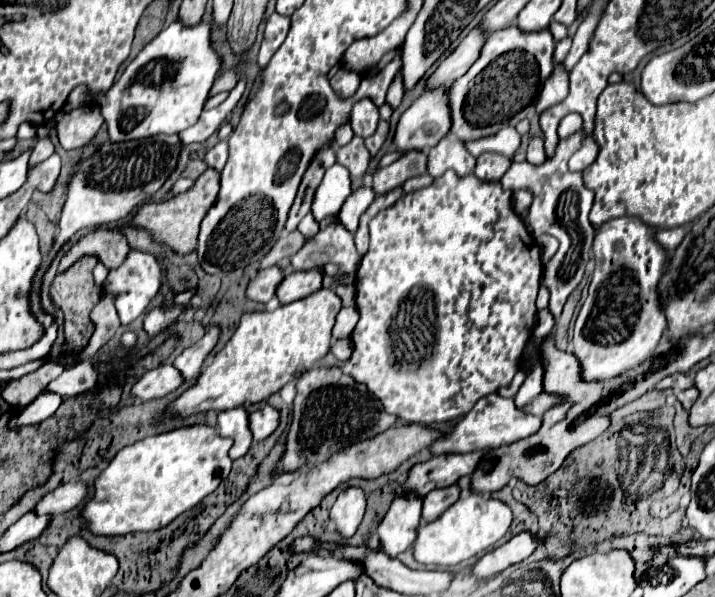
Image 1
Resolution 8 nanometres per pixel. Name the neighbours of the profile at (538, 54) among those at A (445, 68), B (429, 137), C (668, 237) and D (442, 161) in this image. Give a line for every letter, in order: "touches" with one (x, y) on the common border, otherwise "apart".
A: touches (473, 63)
B: touches (450, 109)
C: apart
D: touches (455, 137)

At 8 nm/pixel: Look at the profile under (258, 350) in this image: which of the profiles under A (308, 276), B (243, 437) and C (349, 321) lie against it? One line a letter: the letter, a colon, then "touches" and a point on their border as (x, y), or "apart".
A: touches (303, 297)
B: touches (232, 408)
C: touches (334, 324)

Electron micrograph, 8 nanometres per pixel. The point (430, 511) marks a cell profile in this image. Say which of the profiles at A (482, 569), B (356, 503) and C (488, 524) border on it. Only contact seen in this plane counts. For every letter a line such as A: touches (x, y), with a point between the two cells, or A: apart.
A: apart
B: apart
C: touches (443, 511)

